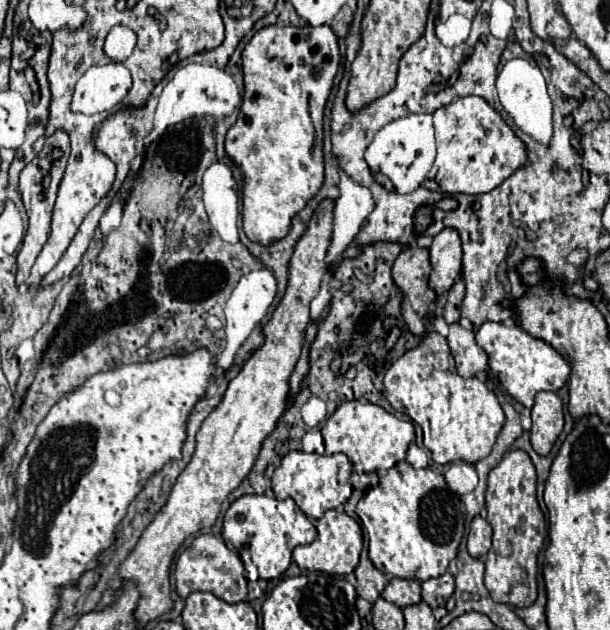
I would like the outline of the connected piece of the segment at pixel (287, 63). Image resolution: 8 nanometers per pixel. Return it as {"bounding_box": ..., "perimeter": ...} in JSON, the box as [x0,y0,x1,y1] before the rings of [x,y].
{"bounding_box":[226,27,338,245],"perimeter":[[[264,27],[242,51],[244,97],[236,123],[226,133],[226,155],[242,169],[242,227],[250,241],[270,245],[288,235],[292,219],[324,183],[322,117],[334,75],[338,71],[338,39],[330,27]]]}

